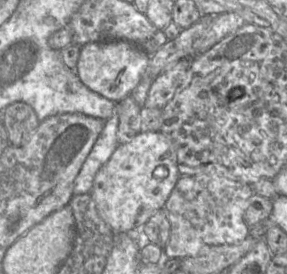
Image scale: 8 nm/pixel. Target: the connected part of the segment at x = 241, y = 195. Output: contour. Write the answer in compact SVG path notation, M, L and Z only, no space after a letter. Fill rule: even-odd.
M181 175L164 205L171 225L165 257L194 257L204 246L233 245L246 239L250 227L244 221L244 212L252 195L251 185L244 182L217 175Z

